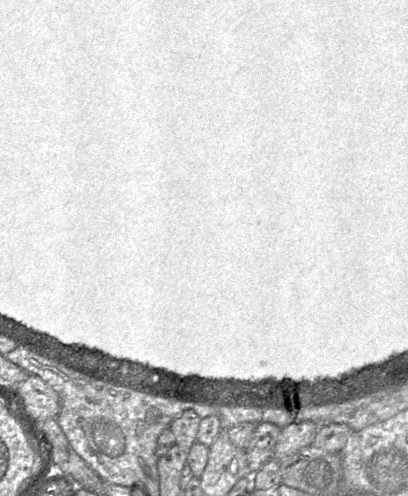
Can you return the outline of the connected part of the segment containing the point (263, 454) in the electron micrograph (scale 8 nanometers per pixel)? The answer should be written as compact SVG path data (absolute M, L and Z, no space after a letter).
M261 422L256 425L256 428L244 449L248 464L248 476L244 478L252 478L267 461L273 458L274 448L279 438L281 428L271 423Z

